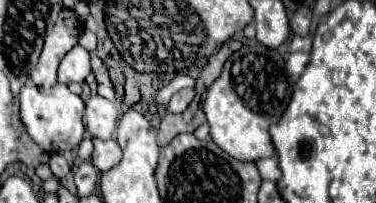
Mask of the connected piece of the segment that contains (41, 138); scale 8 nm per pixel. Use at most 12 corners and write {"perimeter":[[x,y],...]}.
{"perimeter":[[62,83],[24,85],[20,117],[46,153],[82,141],[84,103]]}

